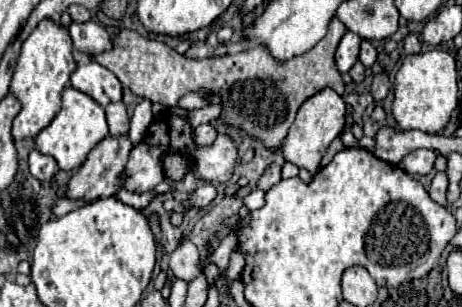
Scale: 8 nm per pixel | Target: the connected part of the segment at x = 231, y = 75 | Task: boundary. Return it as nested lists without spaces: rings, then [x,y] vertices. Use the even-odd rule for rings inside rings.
[[[332,18],[328,34],[310,52],[286,62],[278,62],[264,46],[250,46],[240,54],[194,60],[178,54],[164,42],[144,38],[134,30],[120,30],[120,34],[114,38],[112,50],[94,56],[94,60],[114,72],[134,94],[152,102],[160,102],[166,108],[176,106],[178,100],[188,92],[204,92],[206,98],[210,98],[210,94],[218,94],[222,98],[220,122],[238,128],[240,132],[260,140],[268,150],[276,152],[282,148],[288,126],[292,126],[294,116],[306,98],[322,88],[332,88],[338,94],[344,94],[342,76],[334,64],[334,52],[344,32],[346,26],[338,18]]]

